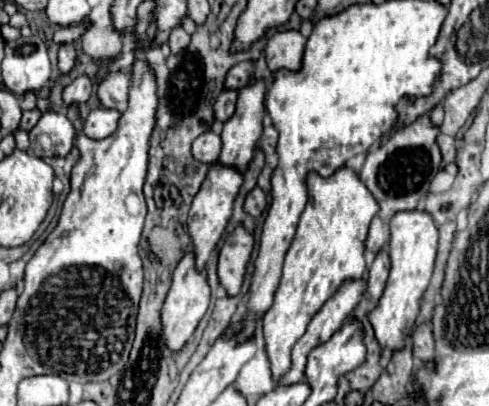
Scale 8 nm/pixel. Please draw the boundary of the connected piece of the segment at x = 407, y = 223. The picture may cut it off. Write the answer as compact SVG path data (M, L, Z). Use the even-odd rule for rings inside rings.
M404 210L394 214L394 218L390 220L390 246L388 246L388 254L392 262L390 278L382 298L378 300L376 308L368 316L382 348L390 348L390 350L402 348L406 336L412 332L416 316L420 312L422 296L432 278L436 248L438 248L438 228L428 212Z

